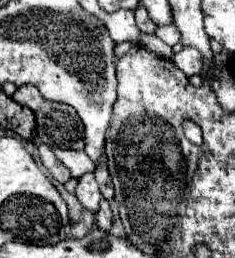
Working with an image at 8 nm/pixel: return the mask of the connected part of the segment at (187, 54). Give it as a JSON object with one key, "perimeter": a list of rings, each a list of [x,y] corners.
{"perimeter":[[[184,47],[180,53],[176,53],[172,57],[172,61],[188,77],[202,73],[202,59],[200,59],[200,53],[194,47]]]}

